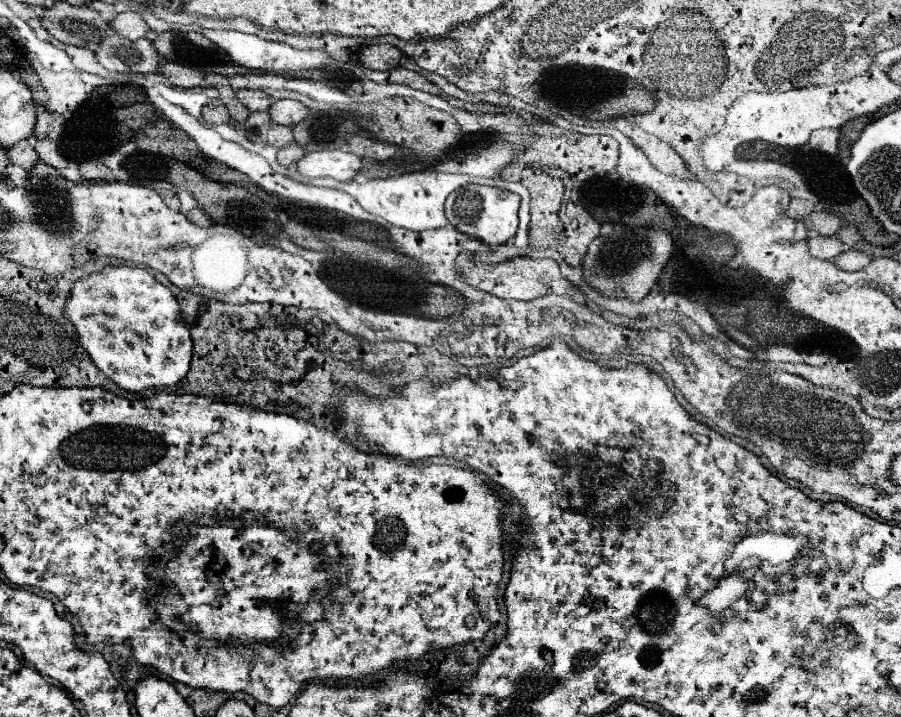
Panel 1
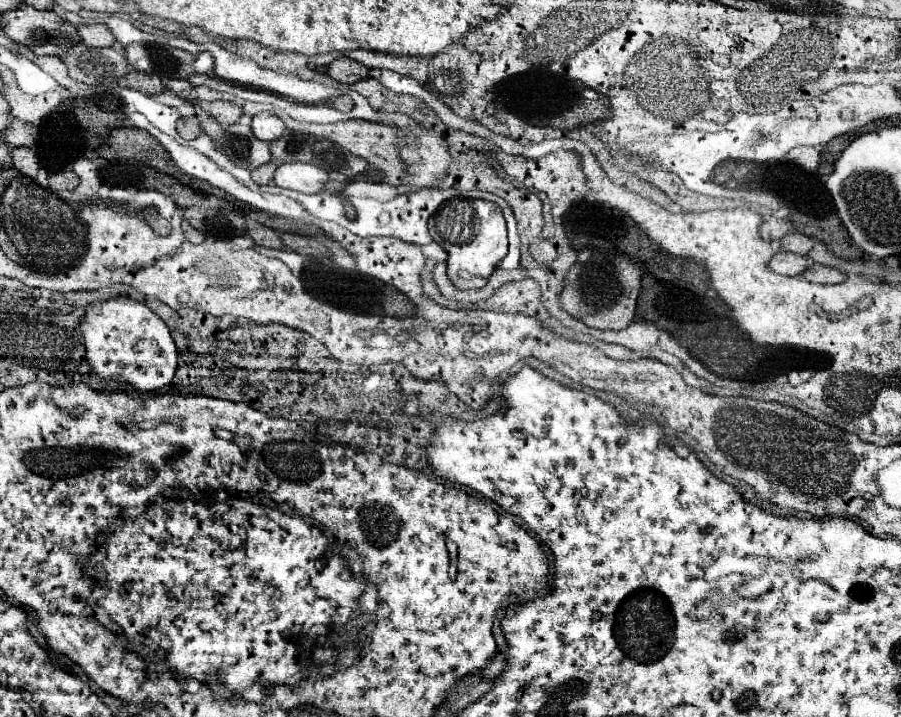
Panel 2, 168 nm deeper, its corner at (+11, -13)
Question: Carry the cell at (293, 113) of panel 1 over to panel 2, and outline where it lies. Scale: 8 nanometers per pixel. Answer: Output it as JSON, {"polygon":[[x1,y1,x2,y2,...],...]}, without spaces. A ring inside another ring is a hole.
{"polygon":[[265,111,253,117,251,129,255,137,259,137,261,141,273,141,285,133,285,123,277,115,271,115,269,111]]}

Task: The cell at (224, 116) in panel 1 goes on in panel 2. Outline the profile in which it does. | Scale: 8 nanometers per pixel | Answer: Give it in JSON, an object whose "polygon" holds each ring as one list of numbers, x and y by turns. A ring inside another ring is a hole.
{"polygon":[[185,117,177,121,177,133,181,139,195,139,201,135,201,127,197,117]]}

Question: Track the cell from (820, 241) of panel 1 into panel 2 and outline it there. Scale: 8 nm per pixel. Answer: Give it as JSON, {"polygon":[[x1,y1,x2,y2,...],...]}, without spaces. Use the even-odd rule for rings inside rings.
{"polygon":[[777,253,769,261,769,269,779,275,801,275,807,267,807,257,793,253]]}

